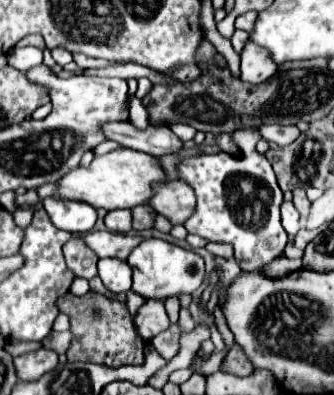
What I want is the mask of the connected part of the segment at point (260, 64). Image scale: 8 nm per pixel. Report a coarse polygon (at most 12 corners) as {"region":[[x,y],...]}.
{"region":[[247,42],[241,52],[241,80],[263,84],[277,64]]}

